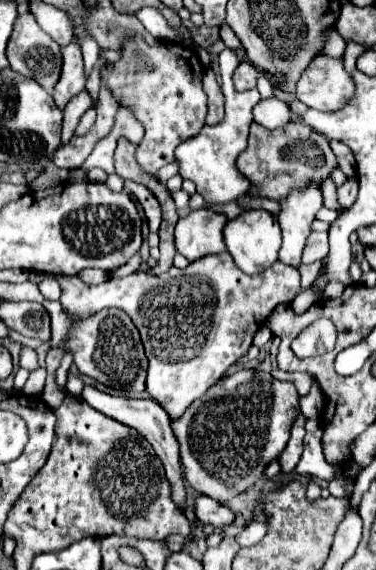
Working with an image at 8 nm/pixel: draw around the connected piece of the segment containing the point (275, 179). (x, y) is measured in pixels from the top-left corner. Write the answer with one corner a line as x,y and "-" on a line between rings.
290,121
274,131
252,123
248,147
236,159
238,171
250,181
248,195
268,199
284,199
288,197
288,191
304,191
312,183
322,183
336,169
336,165
336,155
332,153
328,139
302,121

